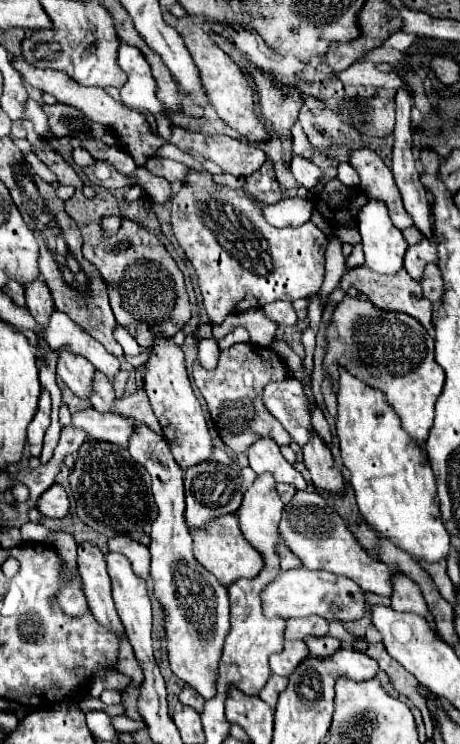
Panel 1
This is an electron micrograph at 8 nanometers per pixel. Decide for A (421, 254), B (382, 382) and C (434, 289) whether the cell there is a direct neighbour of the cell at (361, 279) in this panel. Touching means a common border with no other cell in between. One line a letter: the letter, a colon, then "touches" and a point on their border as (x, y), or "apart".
A: touches (411, 276)
B: touches (394, 311)
C: touches (424, 293)

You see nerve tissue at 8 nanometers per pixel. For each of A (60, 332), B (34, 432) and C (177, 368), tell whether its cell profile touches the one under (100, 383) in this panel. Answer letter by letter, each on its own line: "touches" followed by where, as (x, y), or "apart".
A: touches (104, 374)
B: apart
C: apart

